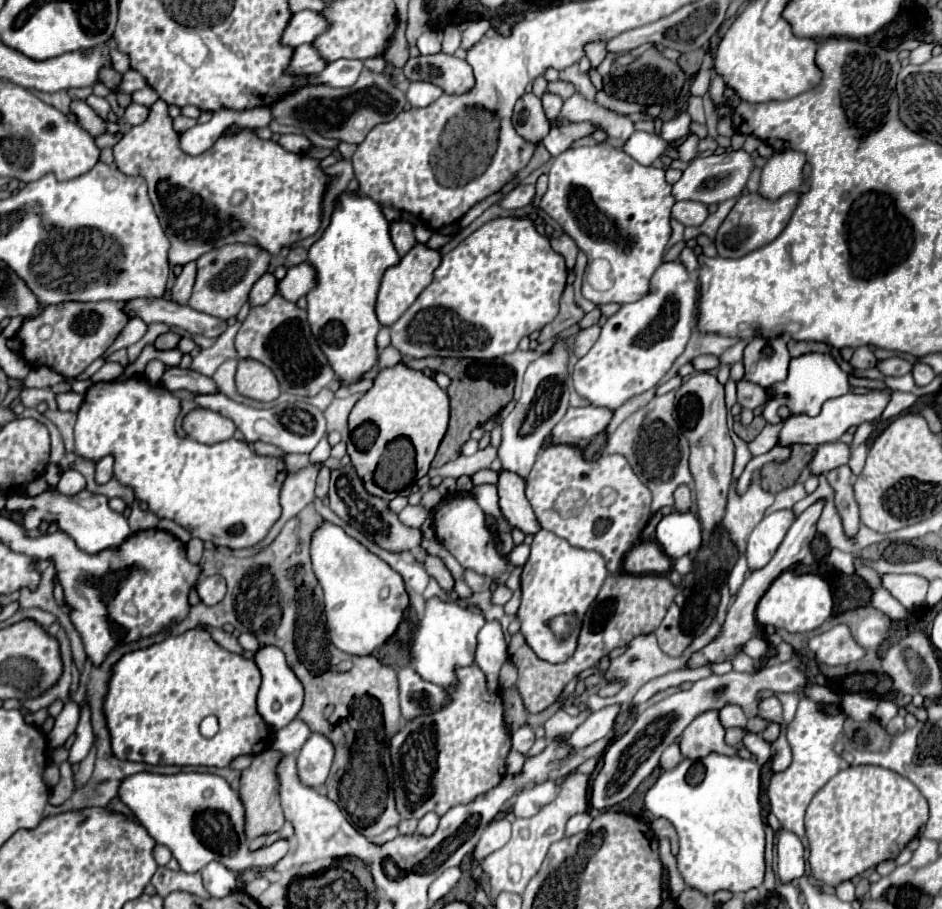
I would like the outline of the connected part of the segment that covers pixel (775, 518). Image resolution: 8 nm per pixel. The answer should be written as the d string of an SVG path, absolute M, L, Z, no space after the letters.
M776 511L766 515L756 529L752 531L750 539L748 539L748 567L750 571L762 569L774 555L774 551L778 549L778 545L782 543L786 531L790 529L790 523L794 523L796 515L792 511Z

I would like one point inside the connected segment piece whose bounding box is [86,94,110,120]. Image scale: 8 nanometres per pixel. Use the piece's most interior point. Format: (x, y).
(99, 104)

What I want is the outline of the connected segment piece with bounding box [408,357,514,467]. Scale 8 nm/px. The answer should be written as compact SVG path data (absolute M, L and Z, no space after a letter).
M412 359L408 361L412 369L424 371L424 367L430 367L430 371L442 371L450 377L450 425L448 433L440 443L438 455L434 457L432 467L442 467L448 461L454 461L462 445L470 439L472 429L482 427L488 419L498 415L500 409L504 409L514 395L514 373L512 369L502 361L502 359L492 359L492 361L466 361L466 359Z

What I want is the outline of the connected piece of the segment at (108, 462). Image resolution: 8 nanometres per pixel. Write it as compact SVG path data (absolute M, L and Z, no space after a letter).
M112 455L102 457L96 465L96 481L106 483L112 477L112 467L114 467L114 457Z

